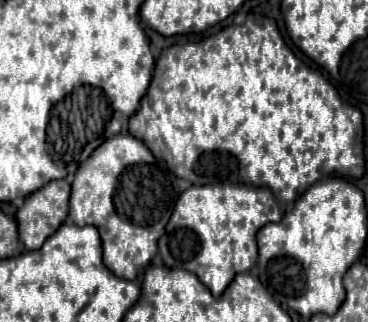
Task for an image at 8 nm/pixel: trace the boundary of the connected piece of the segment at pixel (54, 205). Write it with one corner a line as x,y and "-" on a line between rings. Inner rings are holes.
66,179
50,181
44,189
30,193
16,213
18,237
24,249
36,251
60,227
68,215
70,183

